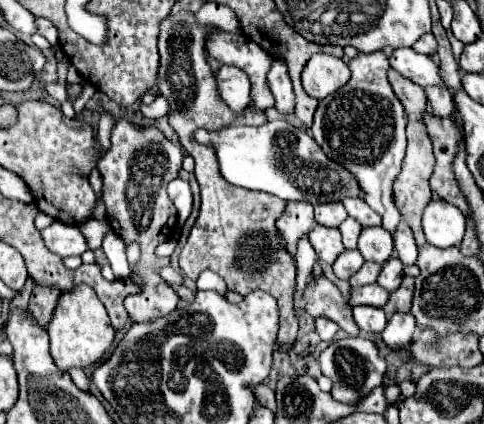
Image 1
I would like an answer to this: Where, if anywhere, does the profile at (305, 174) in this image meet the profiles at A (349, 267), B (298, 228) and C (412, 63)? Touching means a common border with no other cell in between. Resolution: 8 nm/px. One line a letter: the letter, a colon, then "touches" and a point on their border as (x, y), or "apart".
A: apart
B: touches (303, 201)
C: apart

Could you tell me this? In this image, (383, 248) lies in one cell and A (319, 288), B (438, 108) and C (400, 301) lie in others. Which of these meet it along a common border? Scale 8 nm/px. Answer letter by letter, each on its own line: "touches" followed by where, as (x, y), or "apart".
A: apart
B: apart
C: apart

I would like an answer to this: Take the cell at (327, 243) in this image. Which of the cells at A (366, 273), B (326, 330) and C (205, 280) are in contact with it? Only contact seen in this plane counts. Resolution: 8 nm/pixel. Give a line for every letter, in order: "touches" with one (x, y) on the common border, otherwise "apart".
A: apart
B: apart
C: apart

